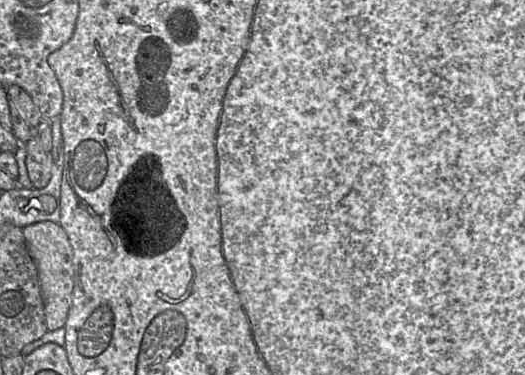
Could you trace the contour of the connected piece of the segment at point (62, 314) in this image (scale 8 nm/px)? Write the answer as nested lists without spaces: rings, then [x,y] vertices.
[[[41,221],[24,228],[27,250],[37,266],[44,302],[46,327],[49,331],[64,327],[72,303],[74,288],[73,251],[68,235],[59,223]]]

